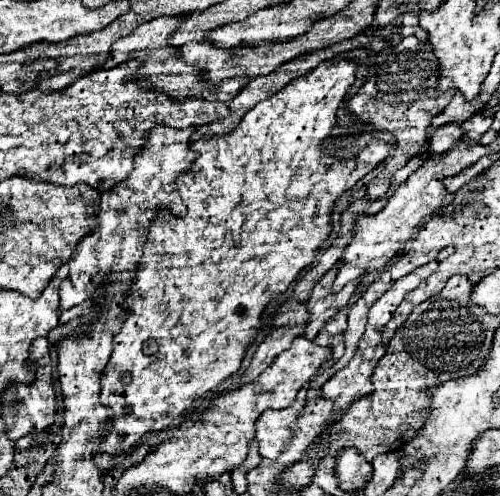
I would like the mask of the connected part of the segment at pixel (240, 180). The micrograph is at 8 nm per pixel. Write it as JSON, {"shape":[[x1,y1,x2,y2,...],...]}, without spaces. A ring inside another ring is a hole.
{"shape":[[325,60,321,62,311,74,301,76,297,80,293,80,289,86,285,86,281,92,273,94,271,98,267,98,265,102,255,104,255,108,251,108,241,124,227,136,217,136,211,140,201,140,201,148,199,148,199,156,193,162,193,170,187,172,185,176,179,178,177,188,179,194,183,198,183,204,187,206,187,216,183,218,175,218,171,214,161,214,159,220,155,220,151,224,151,232,147,236,147,244,143,248,143,260,141,260,141,268,137,272,137,278,133,282,131,294,127,296,127,308,131,308,131,314,127,316,127,320,123,322,121,332,115,336,115,352,111,354,111,360,101,376,101,402,105,406,109,406,115,412,115,420,113,420,113,430,109,432,109,436,103,440,101,444,101,452,107,454,121,454,125,450,131,448,131,444,135,444,137,440,141,440,145,434,163,430,165,426,171,426,189,406,195,398,199,398,201,394,205,394,207,390,215,388,217,384,221,384,223,380,227,380,229,376,233,376,245,356,245,350,255,342,259,330,263,328,261,314,265,310,265,306,277,296,283,294,291,282,297,278,297,274,305,268,311,266,315,260,315,252,325,244,325,240,331,236,331,214,333,214,333,206,339,200,339,196,349,190,351,186,355,186,365,174,369,174,377,164,381,164,393,150,391,144,385,144,383,140,371,140,371,144,355,158,341,162,341,160,333,160,333,156,325,154,325,146,329,144,329,134,335,128,337,122,337,108,341,104,341,98,345,96,345,92,349,90,349,86,355,82,355,70,357,66,349,60],[147,346,157,346,155,352,147,354,145,348],[123,374,131,374,131,382,125,384,123,382]]}

